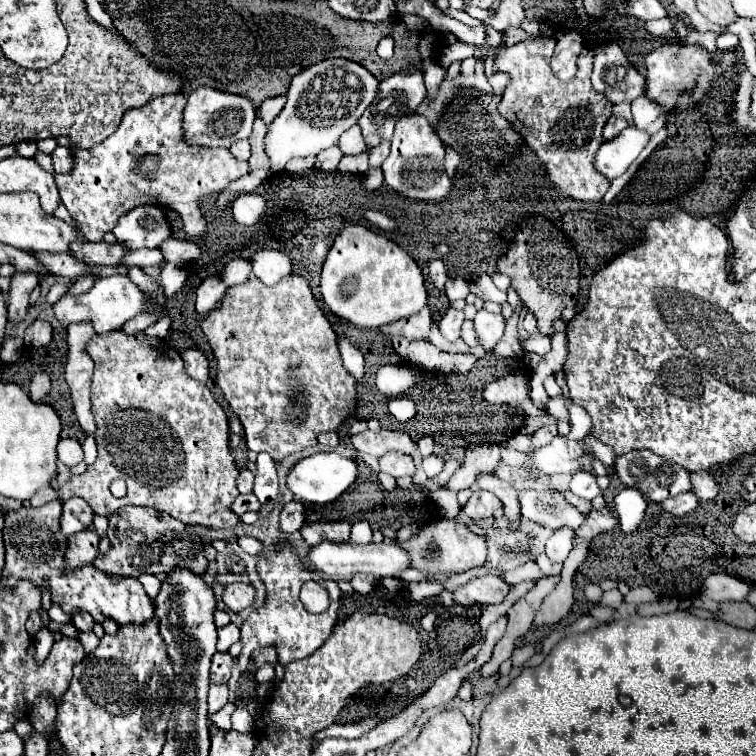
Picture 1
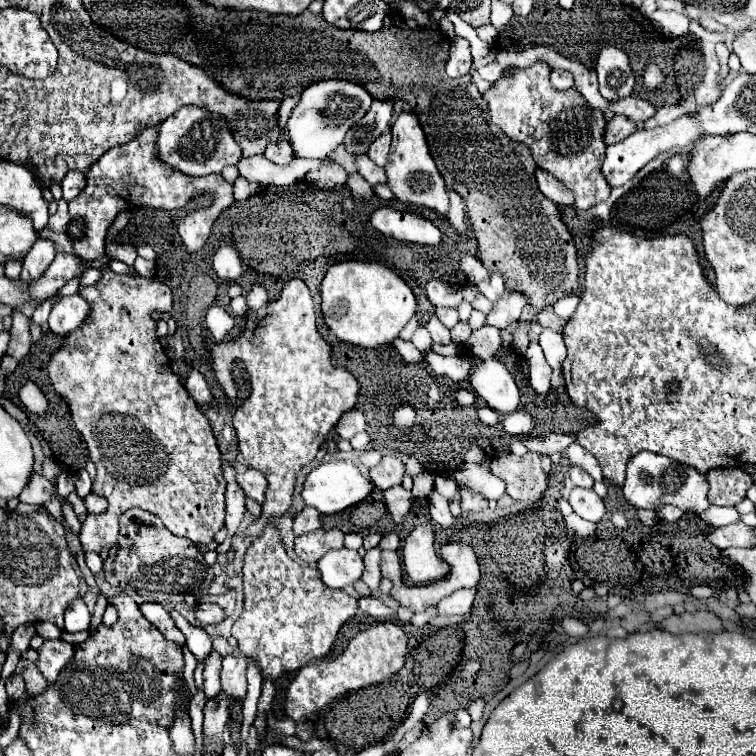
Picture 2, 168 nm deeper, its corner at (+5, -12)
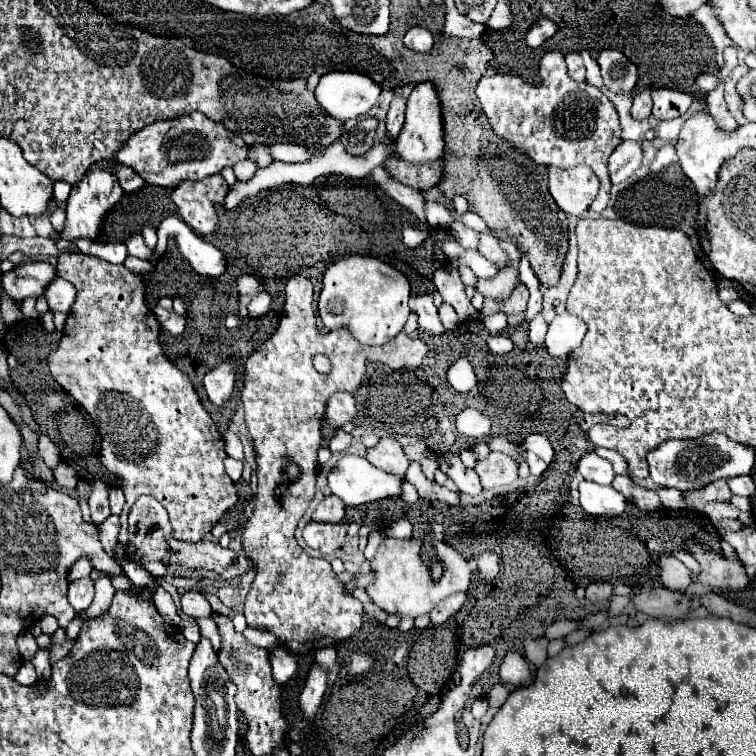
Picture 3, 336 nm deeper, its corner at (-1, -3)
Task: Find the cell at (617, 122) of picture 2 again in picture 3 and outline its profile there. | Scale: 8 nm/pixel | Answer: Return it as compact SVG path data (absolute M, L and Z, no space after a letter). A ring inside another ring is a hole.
M640 91L634 97L632 103L632 117L634 119L648 119L652 111L652 99L650 99L650 91Z

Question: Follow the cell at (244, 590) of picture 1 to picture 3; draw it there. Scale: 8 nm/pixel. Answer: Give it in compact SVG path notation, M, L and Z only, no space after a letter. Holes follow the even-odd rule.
M186 591L180 599L180 611L186 613L188 617L192 617L192 619L200 619L200 617L210 617L212 607L202 593Z

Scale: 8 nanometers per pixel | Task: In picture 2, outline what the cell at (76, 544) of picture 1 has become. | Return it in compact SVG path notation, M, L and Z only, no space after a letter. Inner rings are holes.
M106 270L104 276L100 278L98 284L80 290L80 294L88 300L88 304L92 304L92 324L84 324L84 328L78 328L76 332L72 332L72 336L66 336L64 346L52 356L50 364L48 364L48 376L50 382L54 386L54 390L68 402L74 424L78 428L78 432L84 436L86 444L88 444L88 452L96 464L96 480L92 482L92 492L96 492L96 496L104 496L108 500L108 510L102 514L88 514L82 532L80 532L80 542L84 552L100 552L103 548L110 549L116 544L118 537L118 518L120 514L124 514L126 510L139 507L154 513L164 524L166 528L176 534L176 536L184 536L188 540L192 540L194 544L210 544L216 536L216 532L224 526L224 490L226 490L226 482L222 478L222 466L220 466L220 450L216 444L216 438L212 434L210 422L208 418L202 414L202 410L196 406L194 398L188 394L188 390L184 388L184 384L178 380L178 376L172 372L168 358L162 350L162 344L158 342L156 336L156 320L154 320L154 312L158 310L158 314L168 312L172 308L172 292L170 288L160 282L158 278L142 278L142 276L122 276L122 274L114 274L112 270Z

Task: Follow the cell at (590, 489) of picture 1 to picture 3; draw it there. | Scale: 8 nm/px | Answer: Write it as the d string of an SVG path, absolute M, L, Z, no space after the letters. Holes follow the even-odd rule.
M592 487L580 495L580 507L590 515L620 515L626 509L626 503L624 495L608 487Z

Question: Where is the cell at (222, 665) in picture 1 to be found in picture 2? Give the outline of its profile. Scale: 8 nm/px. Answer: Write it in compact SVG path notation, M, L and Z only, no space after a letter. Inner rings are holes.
M226 656L222 662L222 690L230 696L244 698L246 696L246 660L238 656Z

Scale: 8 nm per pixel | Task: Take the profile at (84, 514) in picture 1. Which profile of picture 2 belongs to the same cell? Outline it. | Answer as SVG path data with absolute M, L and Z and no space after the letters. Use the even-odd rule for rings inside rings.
M32 474L32 484L28 484L28 488L24 488L24 494L20 494L18 498L20 498L20 502L28 500L30 504L46 504L52 498L56 498L58 502L66 502L66 498L62 498L56 492L54 484L38 474Z

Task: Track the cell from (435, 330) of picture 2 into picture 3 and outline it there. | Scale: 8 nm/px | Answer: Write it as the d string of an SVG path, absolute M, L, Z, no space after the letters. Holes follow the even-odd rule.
M430 293L414 295L410 299L410 309L412 309L412 313L418 315L418 327L420 329L430 331L430 333L442 333L444 331L440 319L438 319L438 309L432 303L432 295Z

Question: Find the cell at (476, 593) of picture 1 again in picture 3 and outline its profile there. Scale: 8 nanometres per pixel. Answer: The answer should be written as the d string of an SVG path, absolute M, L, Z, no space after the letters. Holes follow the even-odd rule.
M461 592L445 598L430 611L429 617L431 624L438 626L445 623L448 619L453 618L466 601L466 593Z

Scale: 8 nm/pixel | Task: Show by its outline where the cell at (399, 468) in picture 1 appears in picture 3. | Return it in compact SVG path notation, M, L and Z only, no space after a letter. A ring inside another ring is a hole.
M380 439L380 443L376 447L366 451L366 459L372 465L376 465L388 473L394 473L394 475L404 475L410 465L408 457L404 455L402 445L396 439Z

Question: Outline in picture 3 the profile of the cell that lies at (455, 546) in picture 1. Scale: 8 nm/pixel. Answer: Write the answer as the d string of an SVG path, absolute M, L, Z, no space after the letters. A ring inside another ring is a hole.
M438 535L424 537L424 539L392 539L386 537L374 559L372 559L372 573L374 583L372 587L366 587L366 593L372 603L376 603L380 609L384 609L390 615L400 617L412 617L430 613L444 597L450 597L452 593L468 591L472 581L472 565L450 545L446 545ZM426 545L434 547L434 559L438 559L444 567L444 575L438 581L430 579L430 559L426 557Z

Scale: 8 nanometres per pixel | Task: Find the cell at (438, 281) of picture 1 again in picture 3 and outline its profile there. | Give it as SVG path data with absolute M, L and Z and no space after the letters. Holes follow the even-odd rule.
M444 267L434 271L434 285L436 291L442 295L444 303L450 303L460 319L472 319L478 317L478 311L472 307L468 297L464 295L464 283L460 281L456 267Z

